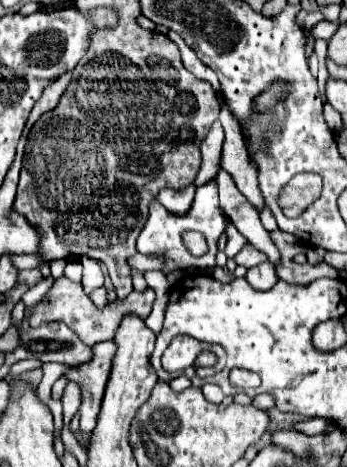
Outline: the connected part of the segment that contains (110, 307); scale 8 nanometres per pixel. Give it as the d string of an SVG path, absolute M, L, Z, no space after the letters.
M60 277L54 281L54 285L50 287L50 291L42 297L42 301L32 309L30 313L30 325L38 327L42 323L52 323L52 321L64 321L70 329L74 329L78 333L78 337L88 343L90 347L100 343L100 341L108 341L114 339L116 335L116 327L120 325L120 319L124 319L124 315L136 315L140 319L146 319L150 315L152 303L154 303L156 295L152 289L146 289L144 293L132 291L126 299L122 301L112 301L108 303L104 309L98 309L90 297L84 293L80 283L70 281L68 277Z

